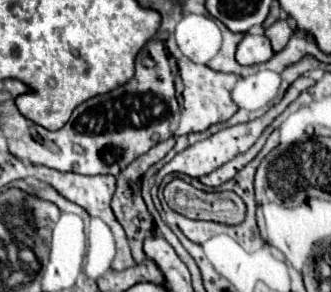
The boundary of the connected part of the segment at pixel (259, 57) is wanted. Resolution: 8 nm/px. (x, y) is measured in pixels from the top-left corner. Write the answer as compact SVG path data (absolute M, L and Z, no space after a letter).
M246 33L238 45L236 61L240 65L258 65L258 63L266 63L272 55L274 55L274 51L272 51L268 37Z

